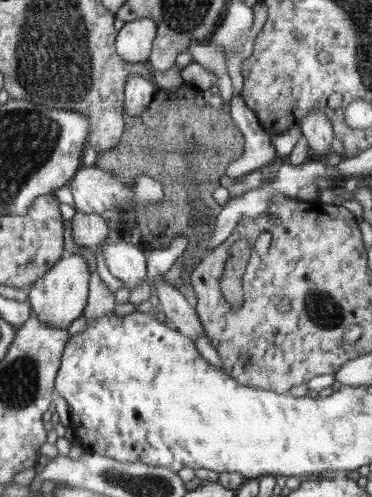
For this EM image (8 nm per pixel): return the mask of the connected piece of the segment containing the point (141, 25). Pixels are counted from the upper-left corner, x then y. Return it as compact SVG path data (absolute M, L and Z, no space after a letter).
M138 19L126 23L116 37L118 55L128 63L138 63L146 67L146 61L152 53L152 43L156 39L158 25L154 19Z

